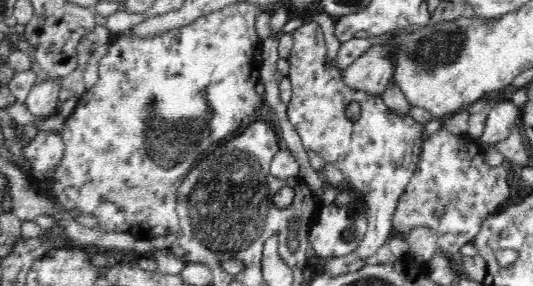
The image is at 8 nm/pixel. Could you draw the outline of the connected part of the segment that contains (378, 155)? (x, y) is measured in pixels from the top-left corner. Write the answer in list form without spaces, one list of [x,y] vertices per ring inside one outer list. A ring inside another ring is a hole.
[[[307,21],[298,30],[293,32],[293,46],[290,56],[287,57],[289,63],[288,78],[291,81],[292,95],[287,103],[288,121],[294,125],[296,133],[302,140],[302,147],[308,151],[314,151],[324,159],[326,163],[332,163],[336,169],[340,169],[346,181],[362,193],[362,199],[366,206],[368,229],[365,239],[358,245],[355,253],[362,260],[372,260],[378,249],[387,244],[390,236],[394,233],[393,216],[398,200],[410,178],[416,171],[422,144],[425,135],[422,134],[424,123],[418,123],[409,114],[400,114],[391,111],[386,107],[381,95],[370,95],[365,91],[350,89],[343,80],[344,70],[338,70],[335,66],[335,59],[326,64],[326,41],[323,31],[317,22]],[[349,103],[360,105],[359,119],[352,121],[344,114],[344,110]]]

